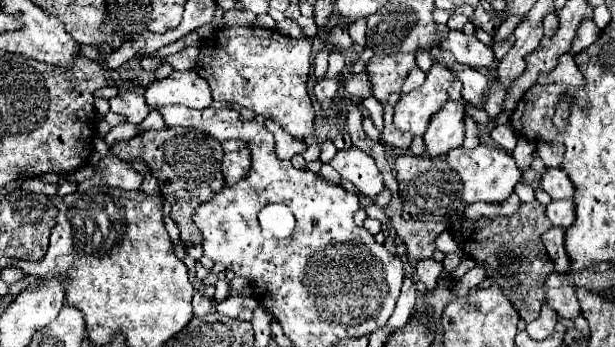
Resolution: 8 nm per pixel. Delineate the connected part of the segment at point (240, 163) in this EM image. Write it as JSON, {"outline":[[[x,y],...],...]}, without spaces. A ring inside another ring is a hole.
{"outline":[[[240,148],[236,152],[228,152],[222,158],[222,174],[226,184],[234,184],[242,180],[250,170],[250,150]]]}

